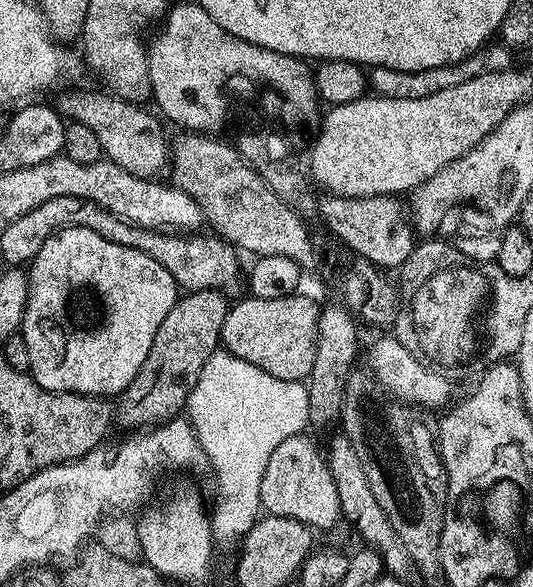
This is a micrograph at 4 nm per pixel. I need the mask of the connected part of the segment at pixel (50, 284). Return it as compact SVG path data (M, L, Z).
M71 227L51 235L43 247L39 247L39 255L35 255L27 269L29 275L29 294L27 295L27 311L23 315L20 336L27 343L29 356L29 373L39 383L39 387L50 389L56 393L86 393L92 397L108 397L124 393L125 388L139 375L139 367L143 367L143 359L147 359L147 351L151 351L151 342L155 339L155 331L159 331L163 319L167 319L167 311L177 301L179 287L175 279L151 255L138 249L123 247L119 243L111 243L111 239L103 239L95 231L87 227Z

